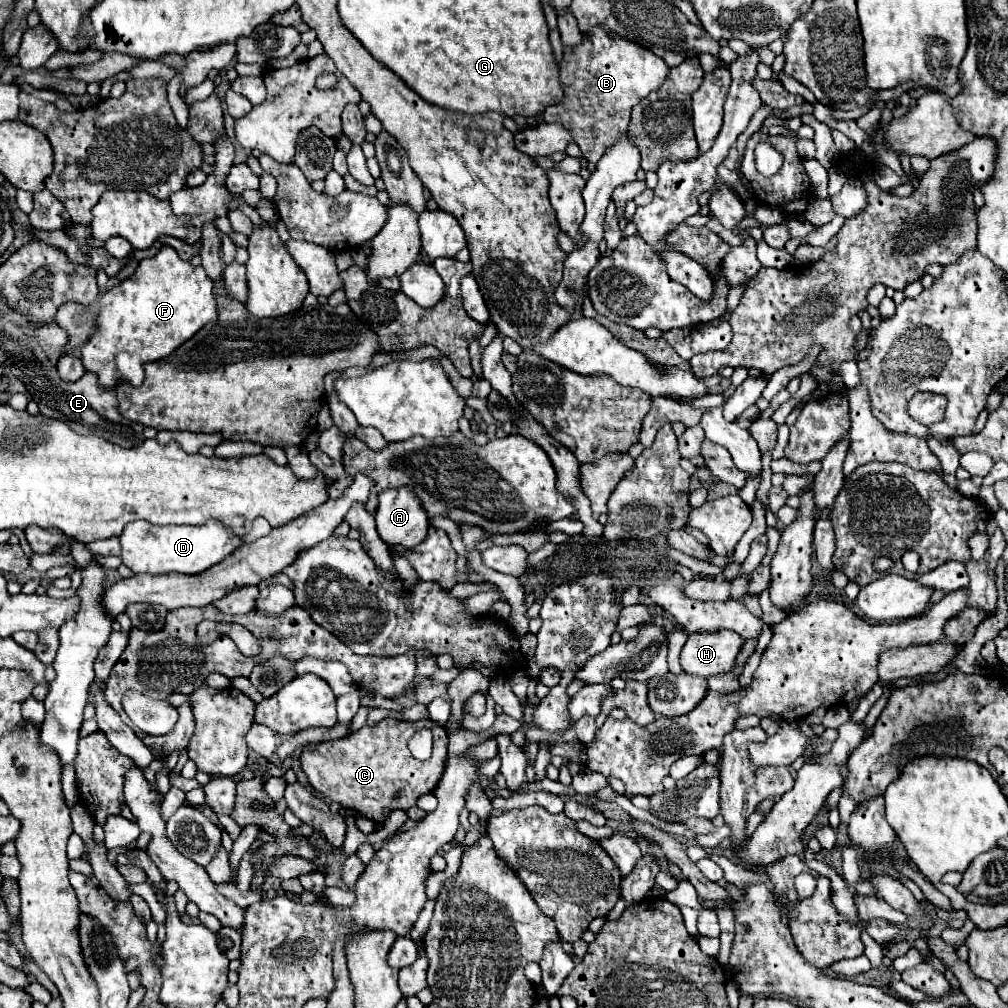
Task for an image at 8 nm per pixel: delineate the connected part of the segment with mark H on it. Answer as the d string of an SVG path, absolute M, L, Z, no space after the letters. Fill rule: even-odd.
M694 633L688 635L680 653L682 671L698 677L728 673L740 653L742 639L736 633Z

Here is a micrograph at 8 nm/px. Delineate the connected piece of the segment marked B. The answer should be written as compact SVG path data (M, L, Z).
M596 25L594 31L582 33L580 45L564 47L560 79L566 87L566 97L564 103L546 109L542 119L546 123L564 125L588 163L596 163L628 129L632 107L650 95L650 91L658 89L668 73L670 67L664 59L650 49L636 45L618 33L610 33L604 25Z

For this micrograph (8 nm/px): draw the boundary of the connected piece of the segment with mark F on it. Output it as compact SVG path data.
M164 245L154 257L142 259L128 279L100 295L96 331L82 347L82 363L86 371L98 375L98 385L102 389L116 389L122 383L128 383L132 387L142 385L146 363L168 357L208 321L218 319L212 287L214 285L202 267L192 267L188 261L182 261L178 253L168 245Z

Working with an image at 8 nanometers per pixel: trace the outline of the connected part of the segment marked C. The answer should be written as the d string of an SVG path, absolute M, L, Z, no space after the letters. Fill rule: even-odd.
M384 719L372 727L366 725L344 739L306 745L300 755L302 769L318 793L376 823L382 823L392 809L408 809L420 795L434 791L444 773L446 759L448 733L442 725L430 719L414 723ZM424 727L428 727L434 735L434 751L428 761L418 761L408 751L408 739Z

